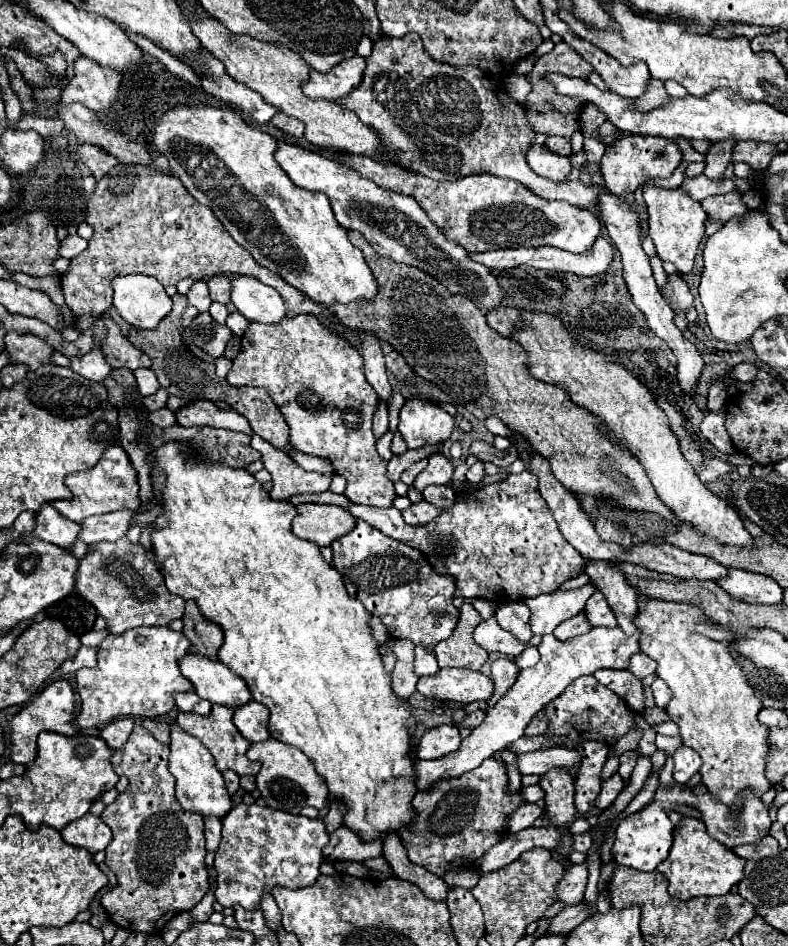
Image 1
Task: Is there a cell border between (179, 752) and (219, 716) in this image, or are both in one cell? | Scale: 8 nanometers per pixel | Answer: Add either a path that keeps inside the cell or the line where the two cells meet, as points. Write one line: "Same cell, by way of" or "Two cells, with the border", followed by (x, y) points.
Two cells, with the border (175, 724), (178, 724), (192, 737), (199, 739), (200, 743), (208, 748), (208, 751), (210, 751), (214, 758), (216, 767), (222, 772)

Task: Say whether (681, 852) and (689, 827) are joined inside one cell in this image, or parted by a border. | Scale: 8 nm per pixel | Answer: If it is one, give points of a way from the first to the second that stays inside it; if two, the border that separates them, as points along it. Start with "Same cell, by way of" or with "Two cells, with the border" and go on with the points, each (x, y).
Same cell, by way of (685, 852)

